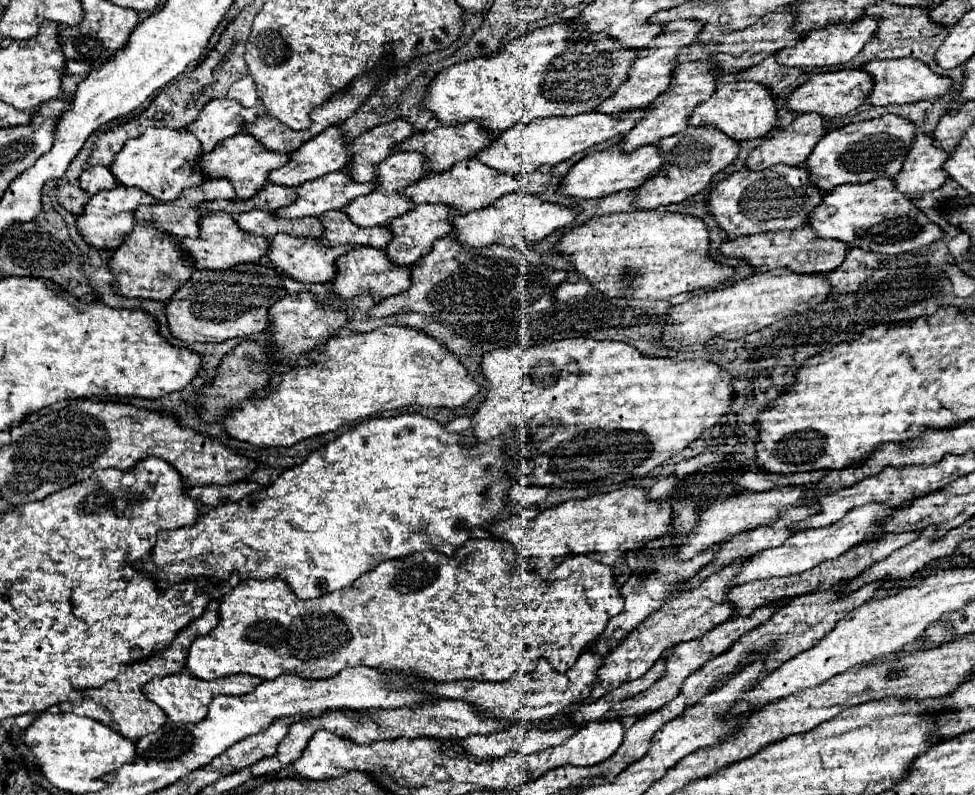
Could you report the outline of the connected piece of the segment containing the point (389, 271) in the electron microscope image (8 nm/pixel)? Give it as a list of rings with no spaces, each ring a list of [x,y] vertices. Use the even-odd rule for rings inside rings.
[[[357,245],[351,253],[343,255],[337,261],[337,279],[333,283],[335,283],[335,291],[345,299],[357,295],[359,291],[371,291],[373,297],[391,297],[411,287],[411,267],[393,263],[385,249]]]

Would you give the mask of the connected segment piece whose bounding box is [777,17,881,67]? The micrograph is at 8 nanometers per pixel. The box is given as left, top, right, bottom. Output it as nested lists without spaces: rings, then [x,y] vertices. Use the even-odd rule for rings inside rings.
[[[865,17],[857,23],[845,25],[845,27],[823,27],[817,31],[803,33],[803,37],[797,41],[797,45],[787,47],[785,51],[777,53],[777,61],[785,67],[831,67],[831,65],[845,65],[849,63],[857,53],[865,49],[865,45],[875,37],[877,23],[881,19]]]

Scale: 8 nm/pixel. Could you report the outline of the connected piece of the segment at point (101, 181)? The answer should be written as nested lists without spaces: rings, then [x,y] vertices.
[[[95,165],[95,167],[87,167],[83,173],[81,173],[81,177],[79,177],[79,185],[81,185],[81,189],[85,189],[87,193],[91,193],[91,195],[95,195],[95,193],[99,193],[99,191],[109,191],[109,189],[115,189],[117,185],[119,185],[119,181],[115,179],[115,175],[113,175],[113,171],[109,169],[109,167],[105,167],[105,165]]]

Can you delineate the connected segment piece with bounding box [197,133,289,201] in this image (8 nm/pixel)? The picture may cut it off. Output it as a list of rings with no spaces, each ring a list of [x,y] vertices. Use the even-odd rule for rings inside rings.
[[[241,133],[233,139],[225,139],[225,143],[219,143],[211,153],[205,153],[203,159],[197,161],[197,167],[201,171],[207,171],[207,175],[211,179],[219,179],[219,177],[229,179],[237,191],[237,199],[245,201],[245,199],[251,199],[253,195],[257,195],[269,181],[269,173],[273,169],[283,167],[285,163],[289,163],[289,155],[273,153],[273,151],[265,149],[253,135]]]

